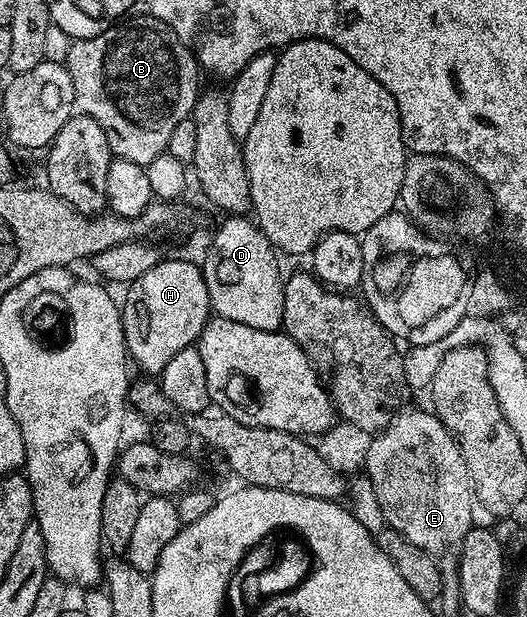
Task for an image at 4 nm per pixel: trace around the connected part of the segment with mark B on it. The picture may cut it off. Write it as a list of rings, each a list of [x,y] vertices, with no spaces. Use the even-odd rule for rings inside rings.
[[[132,16],[99,35],[74,40],[63,63],[69,68],[71,83],[75,83],[76,108],[103,127],[110,154],[131,163],[147,166],[151,159],[155,159],[155,155],[166,152],[171,131],[175,131],[177,124],[191,116],[193,104],[199,96],[196,57],[189,46],[173,34],[171,27],[167,27],[167,23],[154,17]]]

